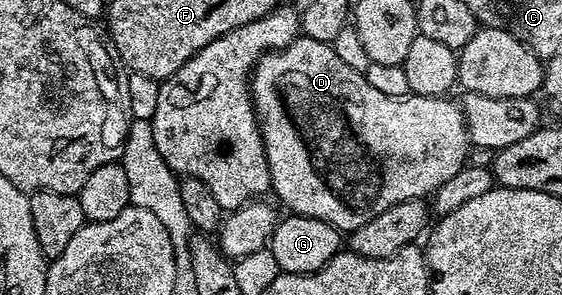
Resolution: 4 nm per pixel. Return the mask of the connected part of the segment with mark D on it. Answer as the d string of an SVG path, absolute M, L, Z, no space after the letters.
M298 36L293 43L283 47L282 50L270 50L269 53L264 54L253 67L251 97L253 109L257 111L257 120L261 127L261 139L265 144L265 155L269 165L269 185L272 193L277 193L278 200L289 209L286 211L301 214L304 218L323 220L342 232L358 230L360 226L367 224L367 220L375 220L375 216L387 212L387 208L403 200L432 195L433 191L447 184L447 180L451 180L455 172L462 170L471 158L471 141L469 130L465 127L465 113L461 111L456 101L452 102L449 96L425 97L412 92L406 94L404 98L383 96L383 92L367 84L362 71L351 68L351 64L343 64L343 60L339 60L332 45L327 42Z

